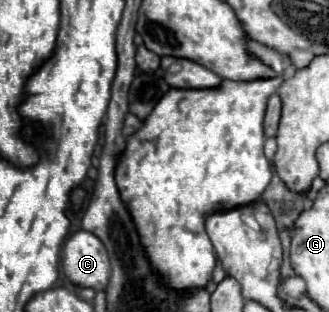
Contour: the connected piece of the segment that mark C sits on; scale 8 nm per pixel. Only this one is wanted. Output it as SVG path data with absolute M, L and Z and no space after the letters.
M80 230L76 234L72 234L64 248L62 248L62 268L66 278L80 288L92 288L96 292L106 290L108 280L110 280L110 262L108 262L108 252L104 248L104 244L90 232Z

